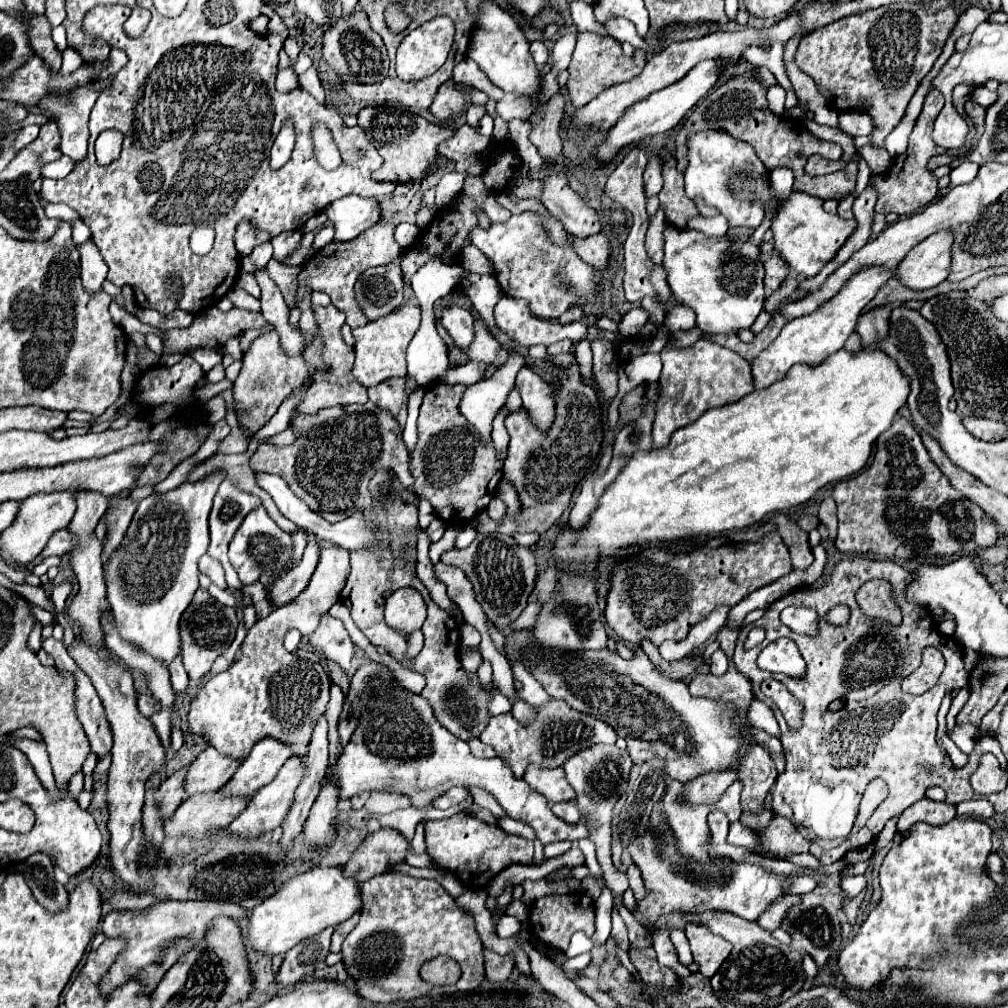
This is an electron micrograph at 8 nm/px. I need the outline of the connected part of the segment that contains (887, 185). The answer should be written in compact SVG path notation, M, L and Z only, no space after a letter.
M932 89L928 95L926 95L926 101L924 101L924 107L922 107L922 113L914 125L914 131L910 135L910 145L908 145L908 151L904 155L900 155L894 165L888 169L888 175L886 177L880 177L876 175L874 177L874 187L878 189L878 203L876 203L876 213L898 213L898 215L912 215L920 209L924 209L938 193L938 183L932 175L932 171L928 171L928 159L934 157L934 155L948 154L950 156L958 153L957 149L942 149L942 147L936 147L932 143L932 123L936 119L936 115L940 113L944 105L944 95L936 89Z

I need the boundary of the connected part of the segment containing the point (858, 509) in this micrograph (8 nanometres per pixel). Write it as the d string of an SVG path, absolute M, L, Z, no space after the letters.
M896 417L892 427L878 437L872 465L836 483L832 497L838 505L836 547L850 555L884 555L882 559L962 555L978 547L992 547L1000 535L980 507L974 507L960 491L952 489L936 463L932 463L916 427L902 417Z

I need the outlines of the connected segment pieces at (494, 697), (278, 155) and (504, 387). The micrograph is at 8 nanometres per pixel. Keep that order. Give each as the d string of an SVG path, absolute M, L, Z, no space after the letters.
M494 683L491 684L491 689L491 700L488 703L490 715L500 715L500 713L510 711L510 701L508 701L508 699L504 699L504 695L500 692L498 687L494 685Z
M287 119L282 125L280 135L276 137L274 145L272 145L272 159L270 159L270 167L274 171L278 171L284 163L287 163L291 157L295 144L294 124Z
M512 353L508 361L486 381L466 387L466 393L460 401L460 413L472 423L484 443L490 441L492 419L498 409L504 405L508 393L514 389L516 373L522 369L526 359L520 353Z

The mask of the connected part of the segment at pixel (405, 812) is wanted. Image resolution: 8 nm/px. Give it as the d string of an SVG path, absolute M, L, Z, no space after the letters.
M473 798L459 803L456 806L450 807L447 810L437 809L436 807L430 807L426 811L420 811L420 809L414 809L414 807L408 807L408 809L398 809L398 811L392 811L388 815L378 815L374 819L378 819L380 825L386 825L386 827L392 827L396 831L400 831L404 835L406 841L410 841L414 837L414 827L420 820L438 820L444 819L456 814L458 812L468 809L474 804Z

